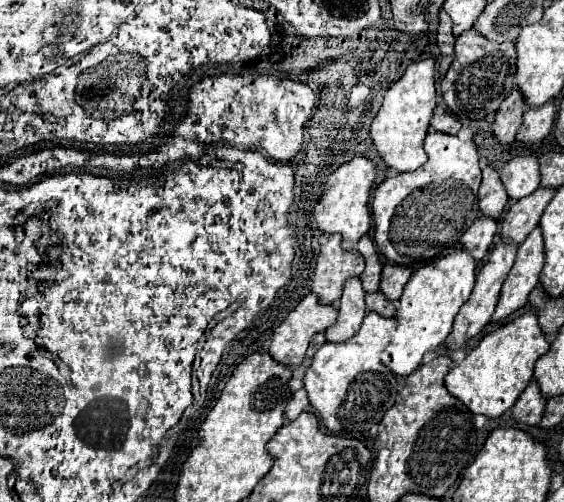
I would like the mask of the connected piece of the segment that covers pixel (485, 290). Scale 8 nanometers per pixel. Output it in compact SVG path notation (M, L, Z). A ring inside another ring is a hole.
M500 240L492 250L490 250L490 256L488 256L488 262L482 266L482 270L478 272L476 276L476 286L472 290L472 296L470 300L460 308L458 316L456 316L456 322L454 322L454 330L452 334L448 336L448 346L454 350L454 348L464 348L466 340L476 336L490 320L492 320L492 314L496 310L496 302L498 302L498 294L500 294L500 288L502 288L502 282L506 280L506 274L510 274L510 266L514 264L514 258L518 254L518 244L516 242L504 242Z

